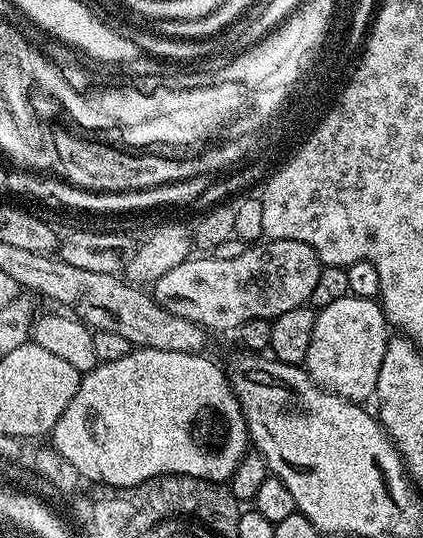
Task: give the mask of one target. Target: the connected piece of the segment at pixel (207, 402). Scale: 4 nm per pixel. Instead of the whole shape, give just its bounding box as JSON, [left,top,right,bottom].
[51,348,250,488]

